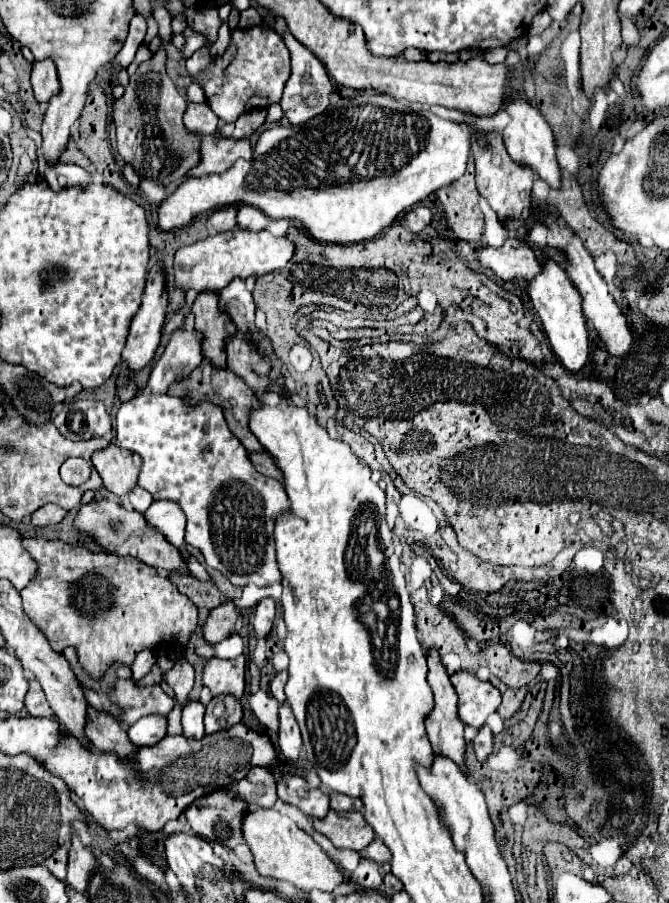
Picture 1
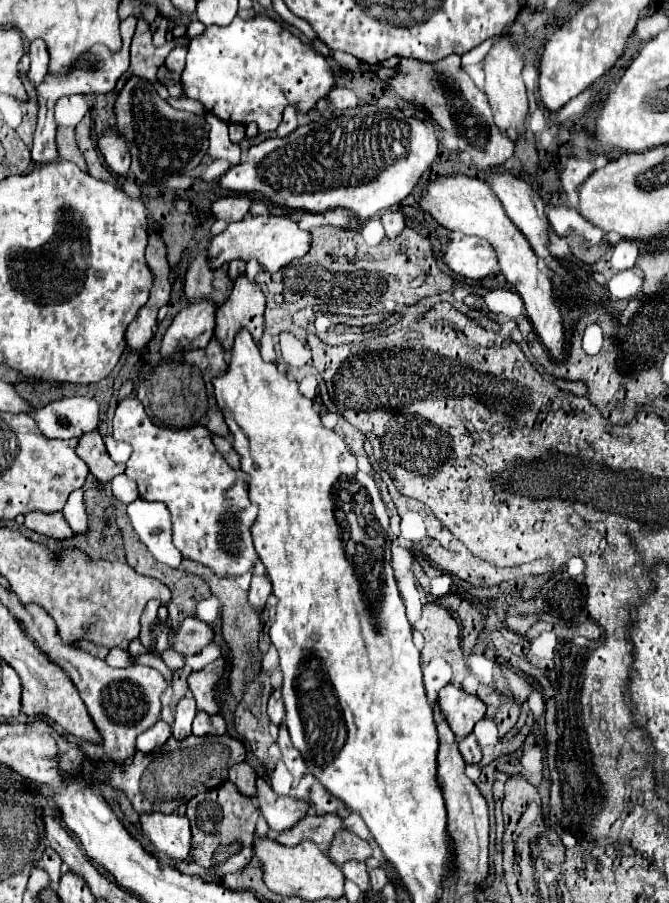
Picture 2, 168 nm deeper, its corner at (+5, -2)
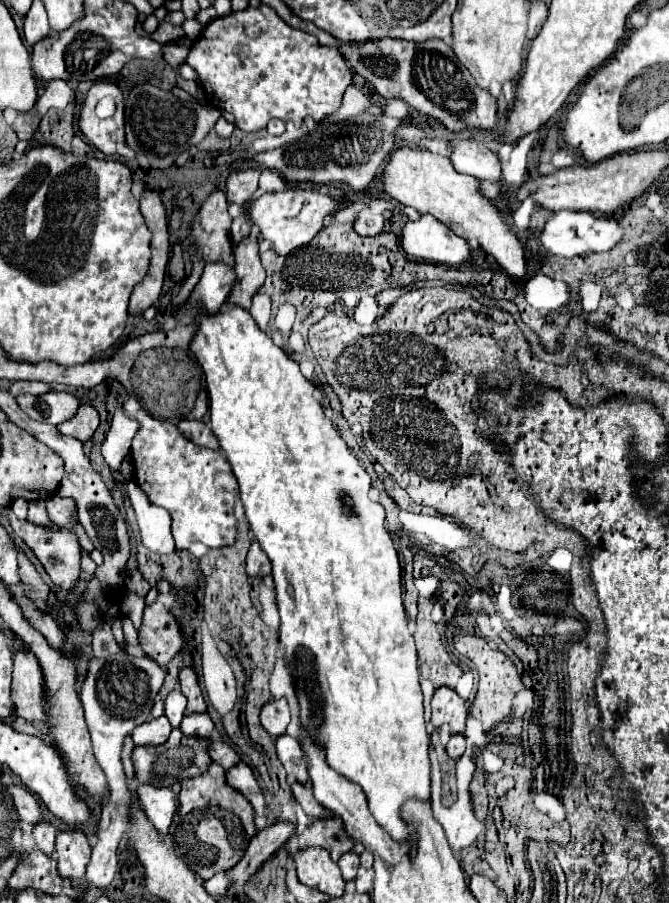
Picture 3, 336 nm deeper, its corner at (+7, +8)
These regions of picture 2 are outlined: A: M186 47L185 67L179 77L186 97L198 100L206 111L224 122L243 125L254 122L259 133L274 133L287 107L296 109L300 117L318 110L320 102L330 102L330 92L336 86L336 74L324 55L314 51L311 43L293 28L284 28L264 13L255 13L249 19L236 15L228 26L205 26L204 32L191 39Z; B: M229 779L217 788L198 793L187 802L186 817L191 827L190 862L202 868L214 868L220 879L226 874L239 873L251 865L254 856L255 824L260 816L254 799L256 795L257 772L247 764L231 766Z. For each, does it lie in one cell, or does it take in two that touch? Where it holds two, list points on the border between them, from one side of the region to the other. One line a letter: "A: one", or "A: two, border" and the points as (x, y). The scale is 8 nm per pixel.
A: one
B: two, border (229, 778), (240, 792), (253, 798)

